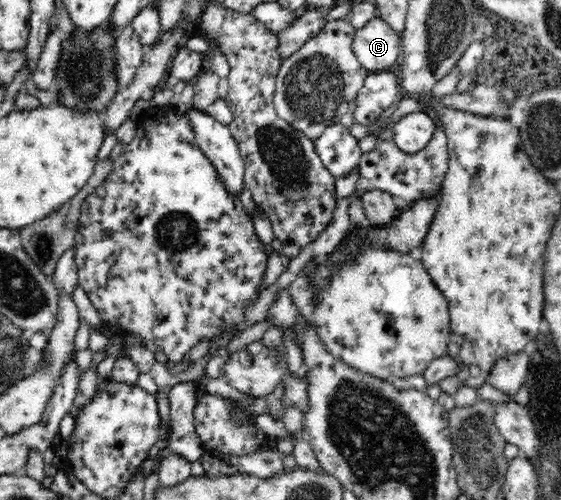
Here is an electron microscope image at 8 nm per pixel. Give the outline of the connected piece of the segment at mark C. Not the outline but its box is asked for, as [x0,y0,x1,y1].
[353,17,402,73]

